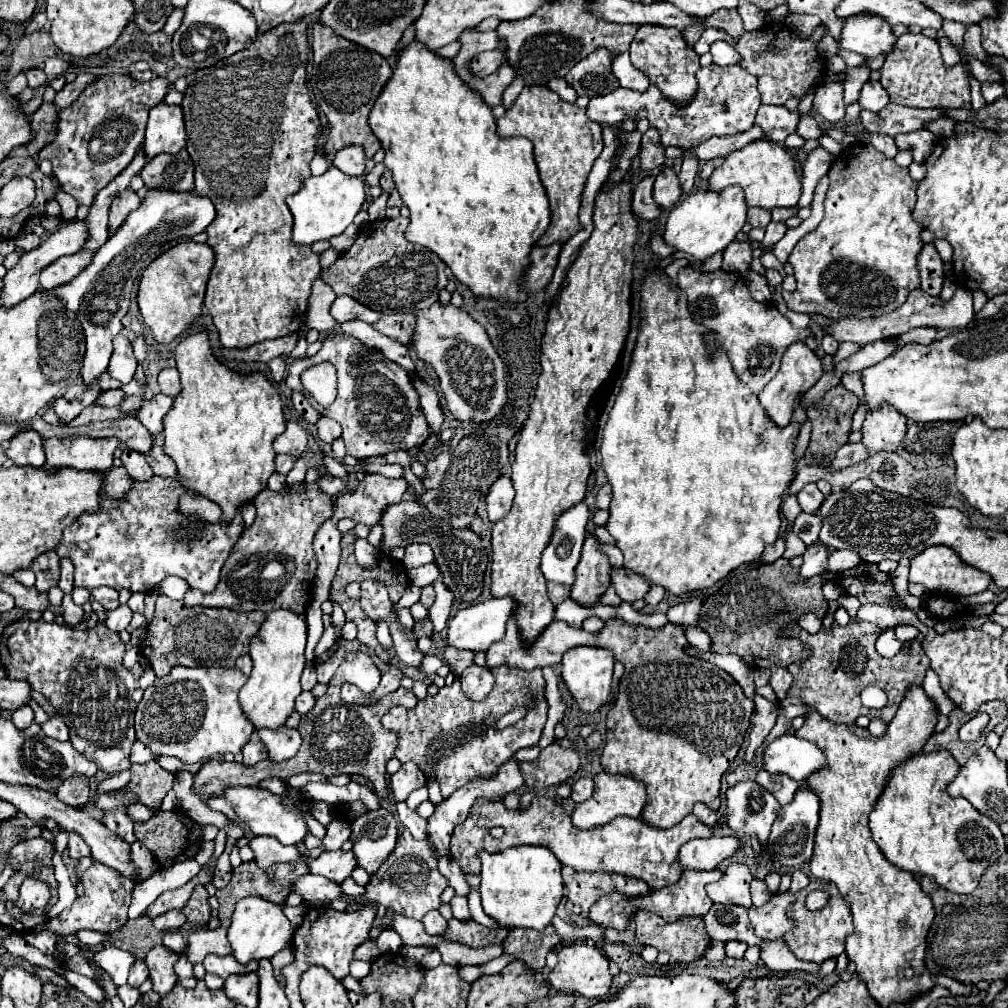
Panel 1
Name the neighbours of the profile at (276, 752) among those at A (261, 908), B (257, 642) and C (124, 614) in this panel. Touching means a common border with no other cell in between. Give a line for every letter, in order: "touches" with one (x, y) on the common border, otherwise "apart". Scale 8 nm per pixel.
A: apart
B: touches (270, 727)
C: apart

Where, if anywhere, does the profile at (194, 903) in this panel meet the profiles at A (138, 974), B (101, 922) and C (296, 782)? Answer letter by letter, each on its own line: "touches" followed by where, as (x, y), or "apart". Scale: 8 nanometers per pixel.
A: apart
B: apart
C: apart

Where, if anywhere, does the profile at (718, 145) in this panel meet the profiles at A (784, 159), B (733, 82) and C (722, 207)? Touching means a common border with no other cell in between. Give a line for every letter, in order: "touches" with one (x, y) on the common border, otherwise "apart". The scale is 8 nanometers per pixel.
A: touches (743, 146)
B: touches (720, 135)
C: apart

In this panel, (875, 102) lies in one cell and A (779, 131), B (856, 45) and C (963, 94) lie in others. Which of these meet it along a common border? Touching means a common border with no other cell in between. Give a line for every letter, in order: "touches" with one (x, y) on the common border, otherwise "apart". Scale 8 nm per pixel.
A: apart
B: apart
C: touches (885, 89)

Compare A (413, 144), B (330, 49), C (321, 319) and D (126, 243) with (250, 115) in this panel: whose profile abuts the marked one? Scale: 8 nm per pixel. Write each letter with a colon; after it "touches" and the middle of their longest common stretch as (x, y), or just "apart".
A: apart
B: touches (311, 94)
C: touches (308, 300)
D: touches (213, 205)

